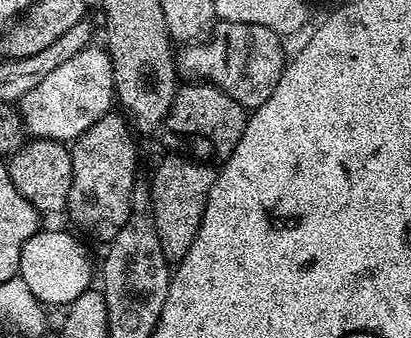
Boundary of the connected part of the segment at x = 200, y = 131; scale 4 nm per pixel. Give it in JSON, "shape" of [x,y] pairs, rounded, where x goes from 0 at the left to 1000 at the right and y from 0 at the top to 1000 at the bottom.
{"shape":[[[470,240],[457,251],[462,257],[433,254],[431,284],[416,299],[411,340],[397,367],[401,411],[431,432],[423,438],[448,441],[462,462],[491,476],[545,476],[572,429],[582,429],[582,405],[591,405],[599,320],[586,317],[572,287],[506,240]]]}

